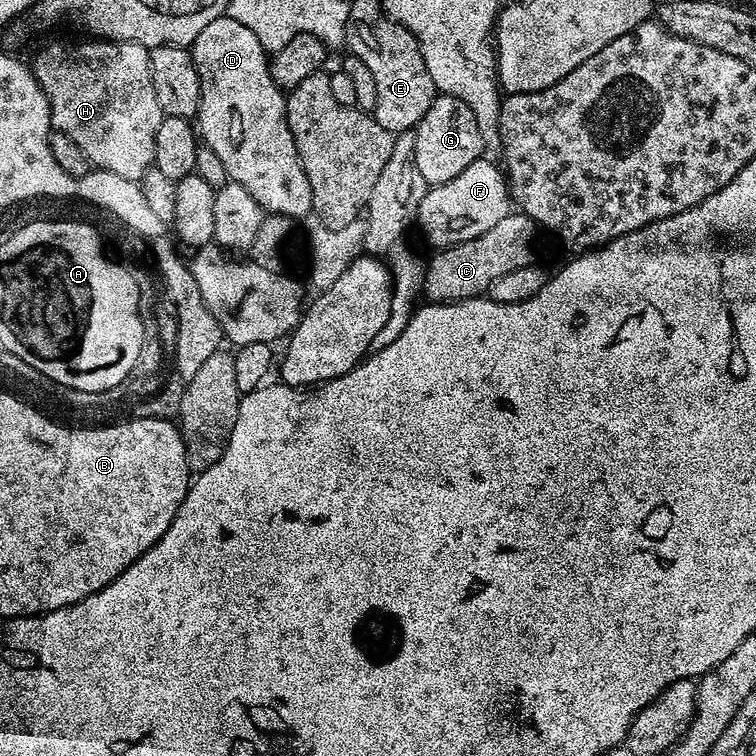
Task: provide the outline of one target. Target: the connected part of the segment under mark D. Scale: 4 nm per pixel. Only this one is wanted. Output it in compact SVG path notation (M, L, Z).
M225 14L207 24L190 46L190 51L200 79L200 109L195 114L199 139L207 148L214 150L218 158L222 158L222 166L228 168L229 177L234 178L235 183L246 186L265 213L293 218L307 217L312 212L310 182L306 178L306 170L302 170L294 138L288 129L285 93L270 74L270 56L257 35L249 27L242 26Z

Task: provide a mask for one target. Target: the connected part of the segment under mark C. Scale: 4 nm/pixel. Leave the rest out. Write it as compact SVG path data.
M510 214L506 218L502 218L502 222L498 222L498 226L494 226L494 230L486 230L486 234L482 234L478 238L474 238L470 242L462 242L455 244L453 248L442 248L435 253L436 257L431 257L426 273L423 295L429 301L438 304L452 304L455 300L475 300L483 297L485 293L491 289L493 284L499 282L504 275L510 274L522 267L530 267L539 265L540 247L543 246L542 229L536 221L523 214Z

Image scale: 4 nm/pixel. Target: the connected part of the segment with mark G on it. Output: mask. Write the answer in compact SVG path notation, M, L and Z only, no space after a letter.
M437 95L430 110L426 110L423 118L416 123L414 131L416 141L412 161L430 186L445 184L450 182L450 178L458 178L458 174L462 174L466 166L481 159L486 152L484 139L478 130L478 118L474 118L474 110L470 110L466 102L453 96Z

